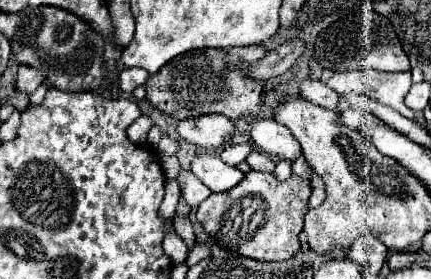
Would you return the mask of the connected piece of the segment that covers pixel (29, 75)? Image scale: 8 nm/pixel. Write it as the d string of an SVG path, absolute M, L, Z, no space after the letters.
M20 66L20 70L18 70L18 80L16 80L16 86L18 86L20 92L32 94L42 82L44 82L44 76L42 76L36 68Z

